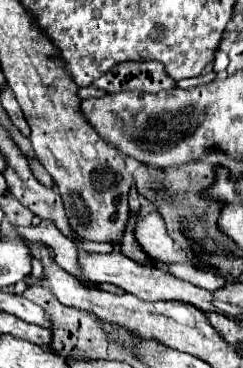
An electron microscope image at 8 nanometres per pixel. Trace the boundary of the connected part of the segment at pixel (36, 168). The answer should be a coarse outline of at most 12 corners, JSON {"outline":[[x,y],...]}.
{"outline":[[37,159],[27,163],[33,173],[45,187],[55,187],[51,175],[45,171]]}

